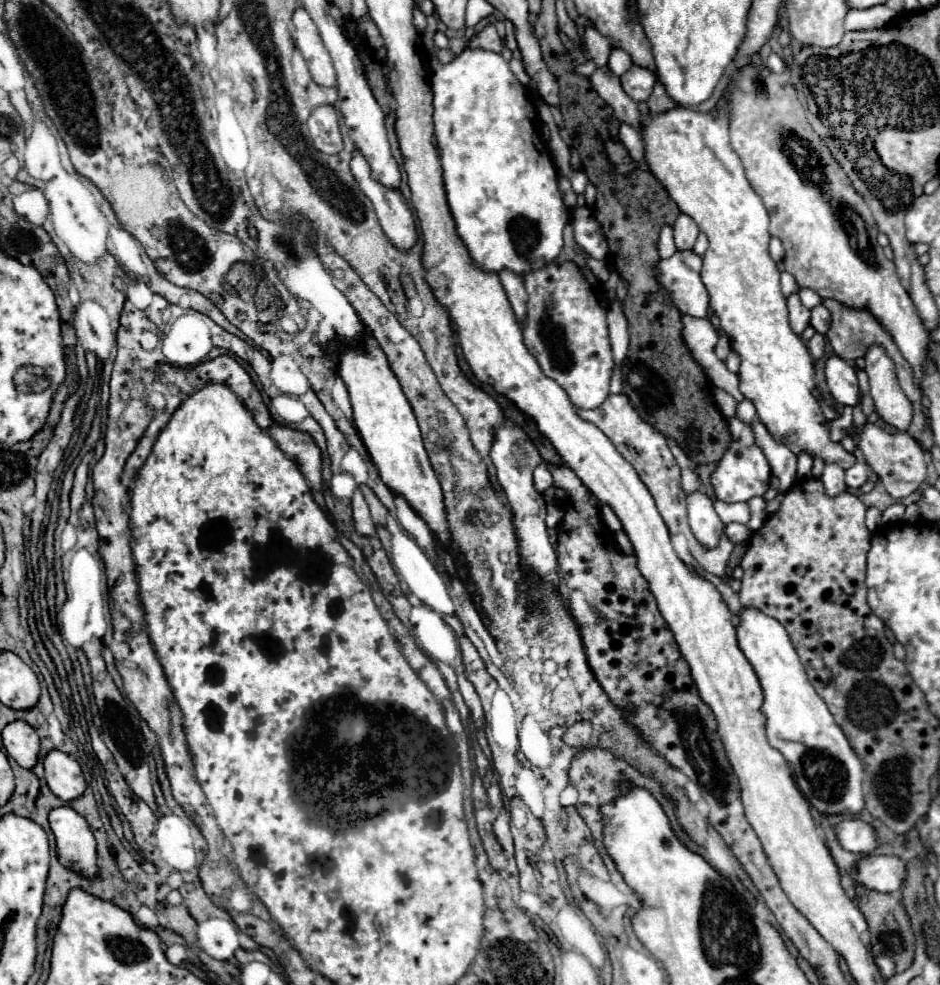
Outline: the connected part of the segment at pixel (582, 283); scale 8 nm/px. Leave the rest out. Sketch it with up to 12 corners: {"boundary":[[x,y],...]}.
{"boundary":[[567,225],[525,275],[525,347],[575,407],[609,395],[609,297]]}

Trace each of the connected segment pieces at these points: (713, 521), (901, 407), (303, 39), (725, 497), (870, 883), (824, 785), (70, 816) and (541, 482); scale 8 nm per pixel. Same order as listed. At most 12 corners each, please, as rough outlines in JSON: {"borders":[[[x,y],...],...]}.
{"borders":[[[697,489],[687,495],[695,537],[715,547],[723,521],[713,499]],[[875,345],[865,355],[875,411],[907,431],[913,407],[895,363]],[[301,7],[293,13],[293,41],[313,81],[335,87],[331,55]],[[729,419],[731,447],[711,477],[725,503],[763,497],[771,467],[751,425]],[[865,855],[857,881],[881,893],[899,891],[907,879],[901,857]],[[755,607],[737,641],[767,739],[819,813],[865,807],[863,765],[785,627]],[[65,805],[49,813],[59,863],[99,875],[89,823]],[[545,463],[535,469],[537,491],[553,487],[553,475]]]}

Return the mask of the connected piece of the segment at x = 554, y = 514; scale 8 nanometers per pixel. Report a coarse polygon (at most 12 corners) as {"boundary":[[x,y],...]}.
{"boundary":[[557,505],[547,507],[547,527],[559,527],[563,509]]}

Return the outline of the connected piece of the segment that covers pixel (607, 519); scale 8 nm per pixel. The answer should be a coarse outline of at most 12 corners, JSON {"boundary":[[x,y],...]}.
{"boundary":[[601,505],[600,518],[612,531],[622,524],[608,505]]}

